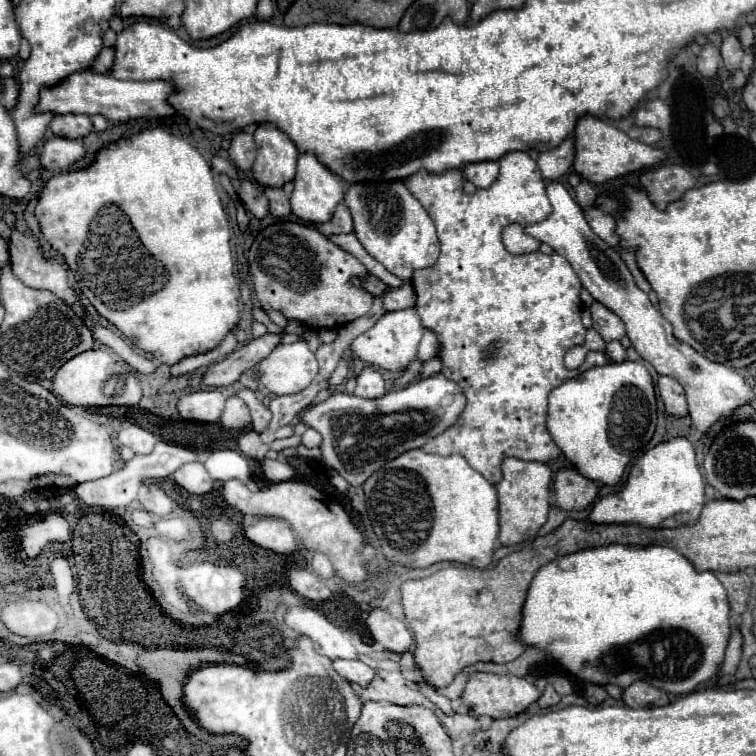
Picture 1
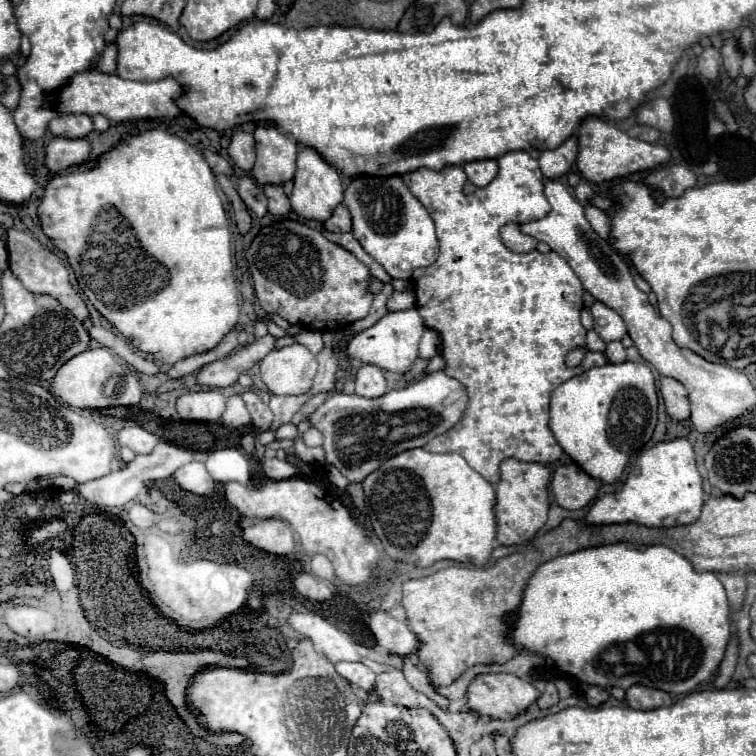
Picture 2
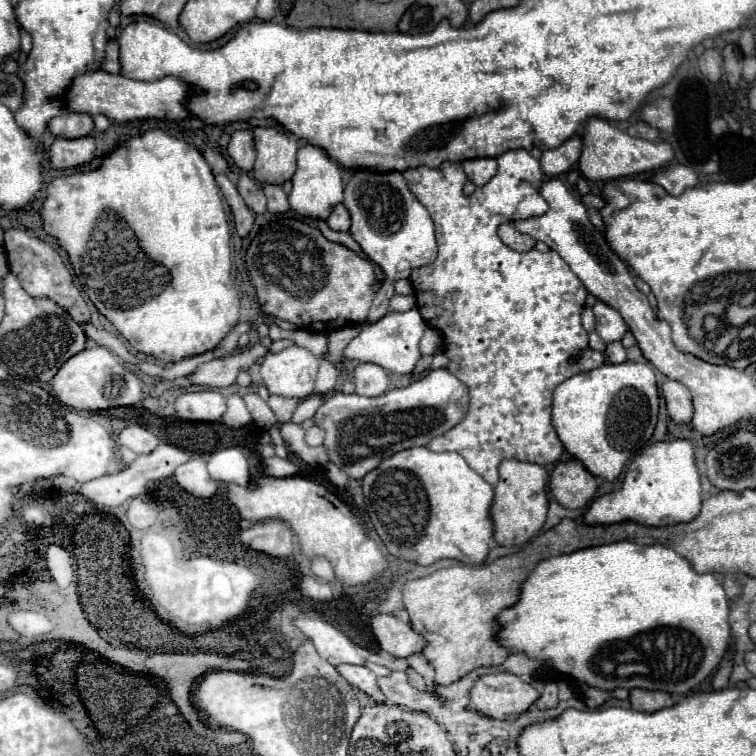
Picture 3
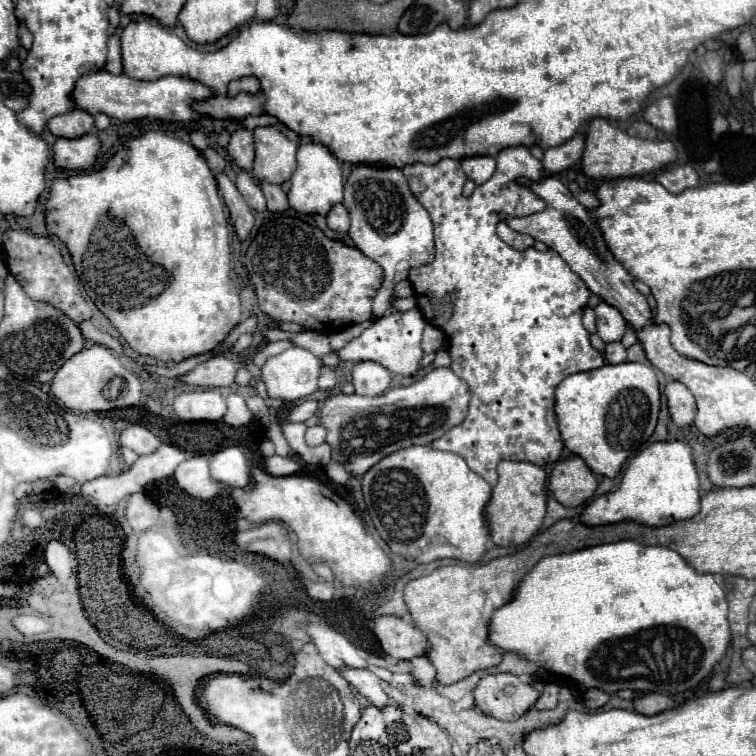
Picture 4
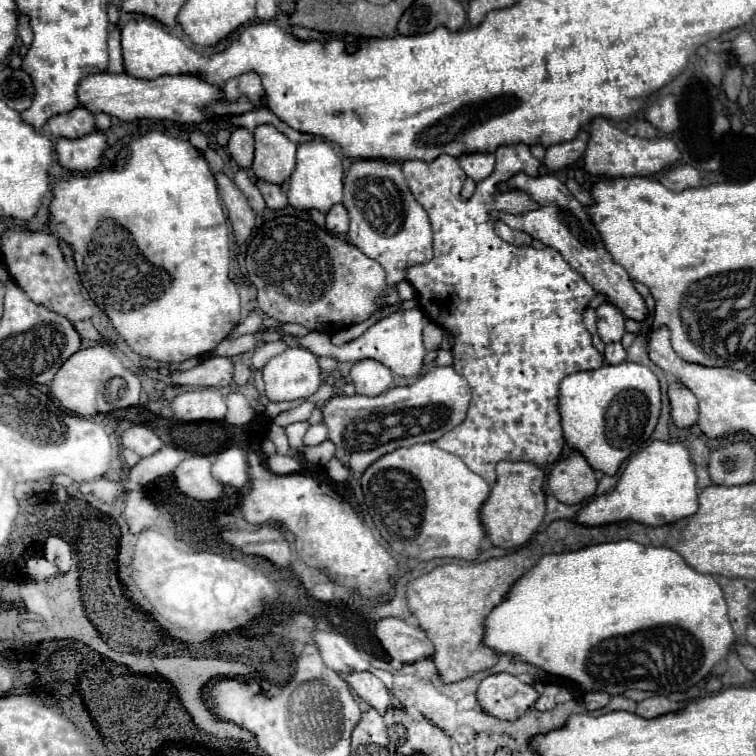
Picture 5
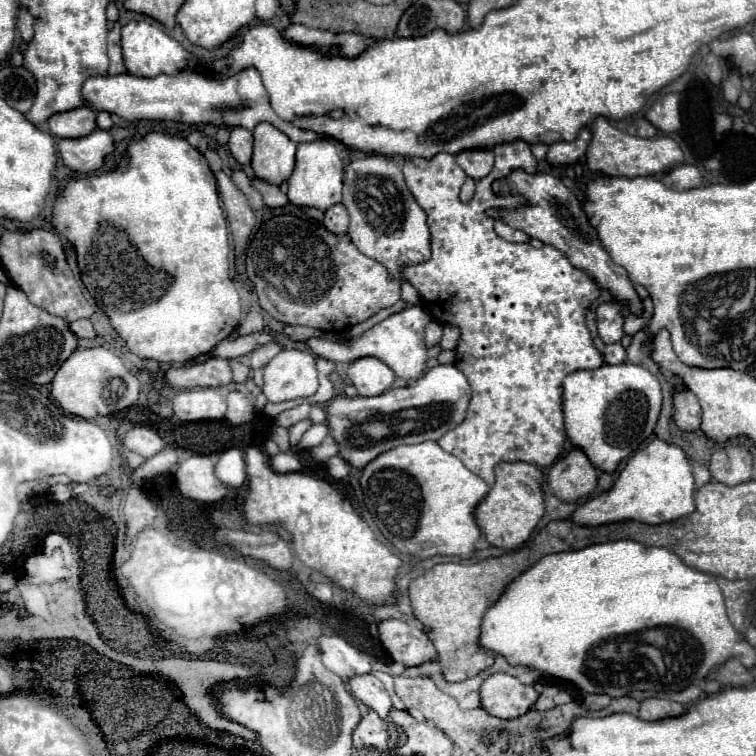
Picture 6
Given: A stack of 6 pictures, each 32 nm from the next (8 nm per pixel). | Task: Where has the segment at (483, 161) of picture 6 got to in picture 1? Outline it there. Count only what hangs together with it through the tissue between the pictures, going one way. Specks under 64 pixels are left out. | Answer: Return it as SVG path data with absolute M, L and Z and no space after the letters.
M476 162L464 166L464 176L476 186L476 188L490 188L492 182L498 178L500 166L498 162Z

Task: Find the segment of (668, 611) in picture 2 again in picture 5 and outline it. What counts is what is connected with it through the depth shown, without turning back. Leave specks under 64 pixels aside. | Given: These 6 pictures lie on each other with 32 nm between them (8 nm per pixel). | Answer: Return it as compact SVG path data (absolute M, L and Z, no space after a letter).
M620 540L620 542L588 546L588 548L582 548L576 552L550 554L550 556L540 558L540 562L532 570L528 570L520 578L520 582L516 582L512 586L512 592L508 594L508 598L488 614L484 644L488 644L490 648L494 648L500 654L510 654L520 662L528 662L550 674L574 680L588 692L600 690L610 696L616 696L616 694L622 694L626 688L634 686L638 690L646 690L646 692L654 692L654 694L674 694L674 692L686 692L688 688L696 686L700 680L704 680L710 674L714 664L718 664L722 658L728 656L730 648L734 646L734 632L732 632L730 620L726 616L724 592L714 576L696 572L682 560L680 554L676 554L670 548L642 546L632 540Z

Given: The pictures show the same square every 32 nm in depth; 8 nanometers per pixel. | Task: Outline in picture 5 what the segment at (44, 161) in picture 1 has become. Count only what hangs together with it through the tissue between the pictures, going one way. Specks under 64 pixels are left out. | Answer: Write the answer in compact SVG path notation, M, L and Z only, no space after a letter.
M92 132L76 140L58 138L56 142L56 154L60 166L78 172L94 170L100 164L100 156L104 148L106 148L106 138L98 132Z

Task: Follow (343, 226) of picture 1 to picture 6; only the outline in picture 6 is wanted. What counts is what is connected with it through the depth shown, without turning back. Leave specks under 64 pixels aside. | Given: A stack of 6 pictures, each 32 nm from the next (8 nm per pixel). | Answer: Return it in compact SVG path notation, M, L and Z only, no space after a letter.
M336 204L336 206L332 206L332 208L326 210L326 214L324 214L324 226L332 234L346 234L348 232L348 212L346 212L344 204Z

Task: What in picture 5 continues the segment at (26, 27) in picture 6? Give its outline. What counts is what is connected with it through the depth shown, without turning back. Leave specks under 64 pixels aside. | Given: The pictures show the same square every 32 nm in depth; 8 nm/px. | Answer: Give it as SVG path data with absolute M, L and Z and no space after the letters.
M20 16L20 18L18 18L18 34L20 34L24 46L28 48L28 46L32 44L32 30L30 30L30 26L28 26L28 18L26 18L26 16Z

